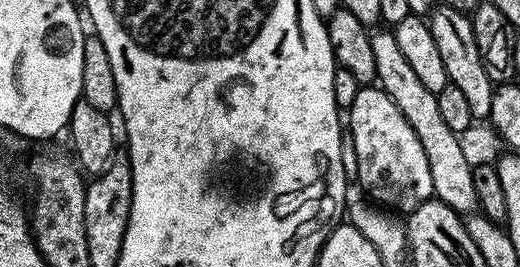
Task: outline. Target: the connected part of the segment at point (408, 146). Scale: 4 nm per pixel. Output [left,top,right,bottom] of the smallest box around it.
[347,86,433,214]

